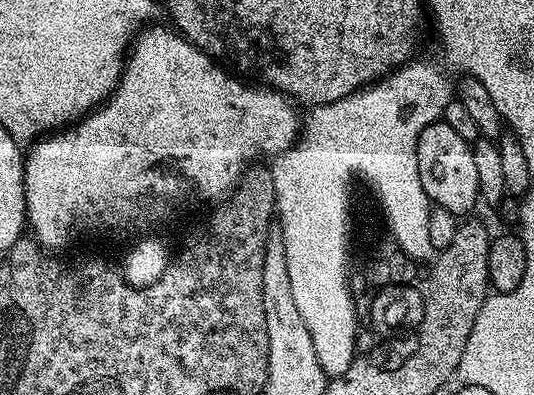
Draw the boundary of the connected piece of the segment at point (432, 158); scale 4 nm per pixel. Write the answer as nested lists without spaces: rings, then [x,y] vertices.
[[[444,119],[431,123],[424,131],[419,135],[417,140],[417,162],[419,163],[419,183],[423,183],[423,191],[429,196],[430,202],[438,209],[446,209],[452,213],[458,215],[469,215],[473,208],[478,208],[479,202],[477,199],[477,192],[479,191],[479,174],[475,172],[475,155],[473,154],[473,146],[470,142],[464,141],[452,127],[447,127],[447,123]]]

